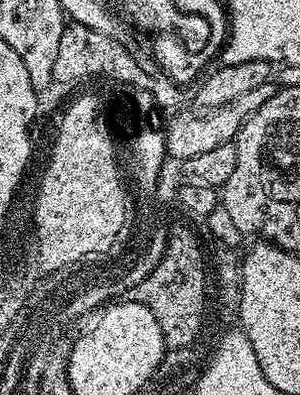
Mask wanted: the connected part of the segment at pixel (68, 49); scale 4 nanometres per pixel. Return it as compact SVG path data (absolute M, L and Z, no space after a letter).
M68 22L61 33L61 45L57 48L55 83L77 85L83 77L113 78L117 82L125 82L131 86L143 88L148 92L153 103L156 103L159 107L164 107L167 113L182 108L179 106L186 99L189 99L188 88L175 83L166 73L157 74L159 76L150 75L130 55L131 53L128 48L122 47L117 41L113 41L113 37L105 37L105 33L97 33L97 29L89 29L89 25Z

